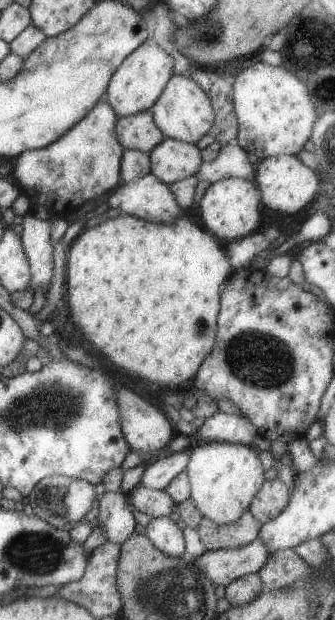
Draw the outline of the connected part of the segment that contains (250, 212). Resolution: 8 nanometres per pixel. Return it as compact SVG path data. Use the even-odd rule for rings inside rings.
M226 177L208 186L198 208L200 220L204 228L216 238L222 238L226 242L237 241L260 230L262 224L260 200L261 190L253 182L240 177Z

